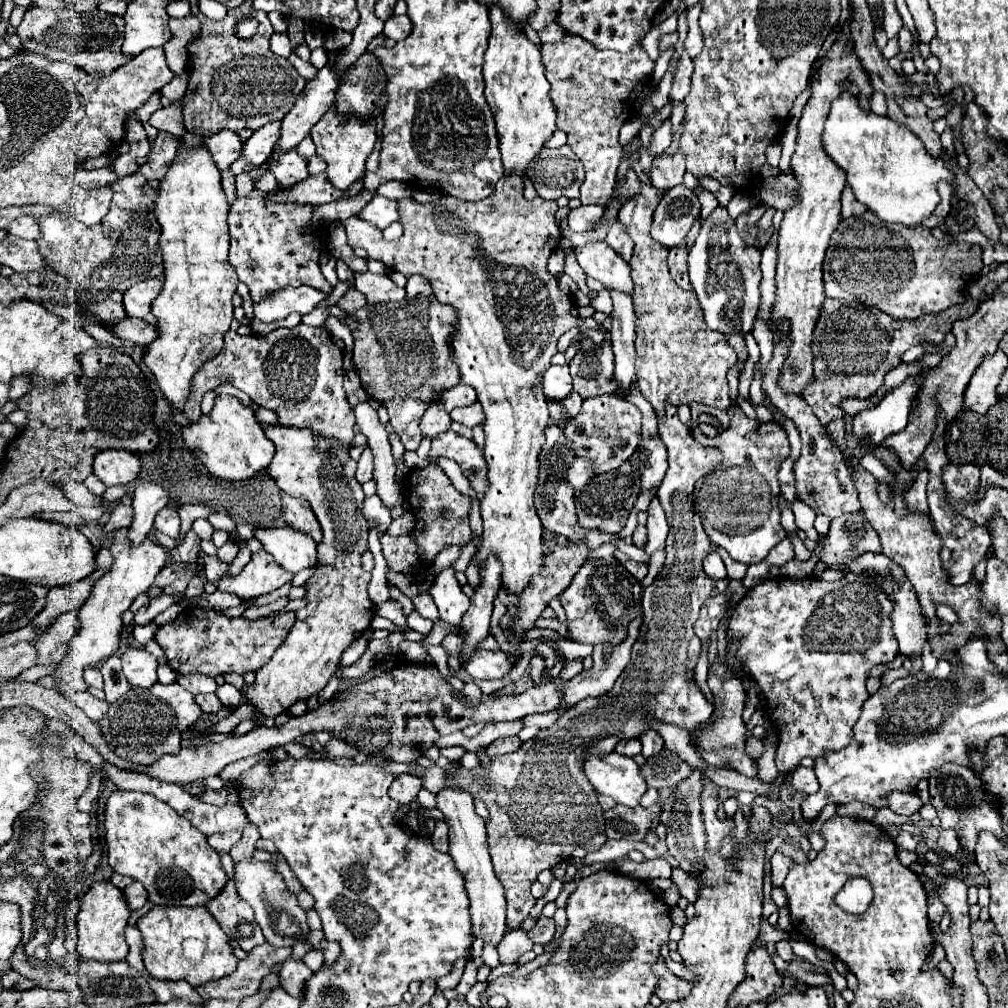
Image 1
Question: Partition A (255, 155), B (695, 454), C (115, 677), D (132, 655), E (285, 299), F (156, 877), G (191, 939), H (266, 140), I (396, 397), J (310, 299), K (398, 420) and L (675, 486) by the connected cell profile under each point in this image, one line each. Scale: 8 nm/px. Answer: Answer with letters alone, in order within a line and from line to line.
A H
B L
C
D
E J
F
G
I K

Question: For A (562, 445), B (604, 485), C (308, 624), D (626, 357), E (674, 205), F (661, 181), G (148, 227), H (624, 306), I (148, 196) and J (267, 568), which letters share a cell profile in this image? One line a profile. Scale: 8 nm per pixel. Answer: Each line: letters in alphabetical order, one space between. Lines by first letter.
A
B
C
D H
E
F
G I
J

